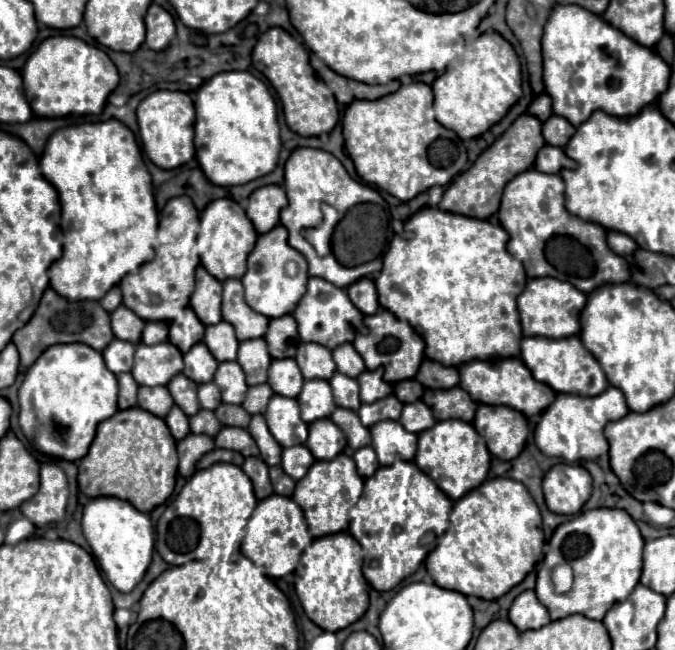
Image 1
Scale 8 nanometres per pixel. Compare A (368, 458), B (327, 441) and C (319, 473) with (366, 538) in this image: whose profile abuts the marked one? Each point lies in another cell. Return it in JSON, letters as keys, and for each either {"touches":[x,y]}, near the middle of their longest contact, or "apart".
{"A":{"touches":[373,474]},"B":"apart","C":{"touches":[361,494]}}

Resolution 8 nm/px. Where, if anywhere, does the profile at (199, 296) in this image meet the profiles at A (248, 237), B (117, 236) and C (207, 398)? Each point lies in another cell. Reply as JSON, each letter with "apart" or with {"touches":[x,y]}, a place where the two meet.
{"A":{"touches":[210,273]},"B":"apart","C":"apart"}

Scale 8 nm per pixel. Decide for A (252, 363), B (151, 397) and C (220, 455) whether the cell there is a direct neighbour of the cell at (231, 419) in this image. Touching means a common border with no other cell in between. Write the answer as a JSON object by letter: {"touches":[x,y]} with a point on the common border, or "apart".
{"A":"apart","B":"apart","C":"apart"}

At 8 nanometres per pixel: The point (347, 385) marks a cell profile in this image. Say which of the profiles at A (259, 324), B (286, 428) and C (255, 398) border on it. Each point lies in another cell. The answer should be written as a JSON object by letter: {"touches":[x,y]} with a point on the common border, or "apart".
{"A":"apart","B":"apart","C":"apart"}

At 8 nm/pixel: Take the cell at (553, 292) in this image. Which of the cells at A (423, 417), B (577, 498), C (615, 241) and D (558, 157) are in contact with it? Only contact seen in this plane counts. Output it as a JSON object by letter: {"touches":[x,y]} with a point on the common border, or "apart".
{"A":"apart","B":"apart","C":"apart","D":"apart"}

